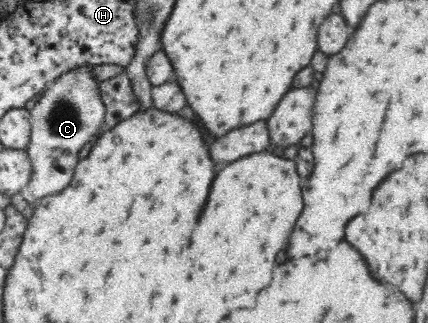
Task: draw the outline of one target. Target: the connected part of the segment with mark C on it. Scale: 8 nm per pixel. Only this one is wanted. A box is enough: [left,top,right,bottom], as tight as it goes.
[20,65,105,203]

